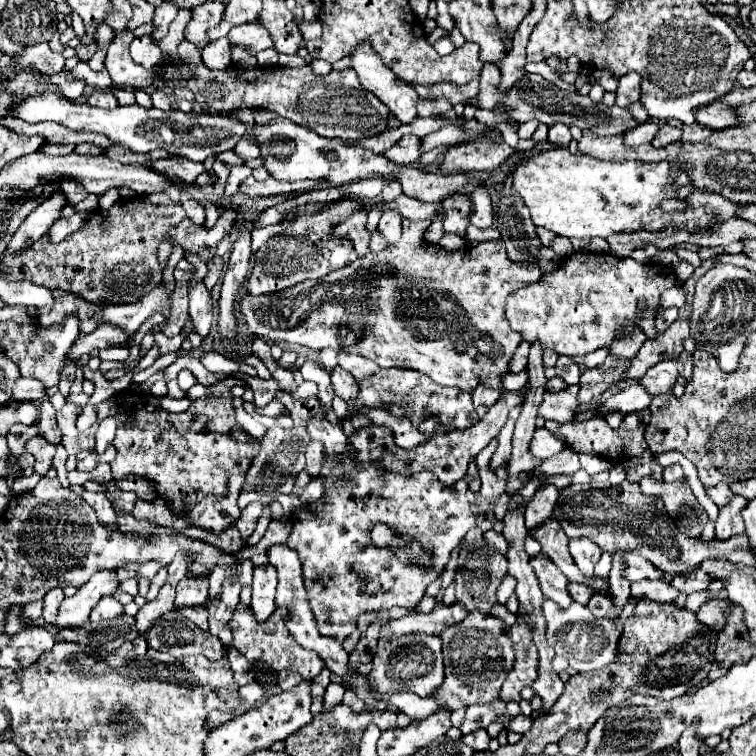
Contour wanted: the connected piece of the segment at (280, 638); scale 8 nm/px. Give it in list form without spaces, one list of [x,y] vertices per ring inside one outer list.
[[[239,604],[229,624],[233,630],[233,646],[247,658],[247,662],[251,662],[251,666],[263,664],[267,668],[273,668],[273,672],[293,670],[293,672],[299,672],[303,680],[313,680],[323,668],[323,660],[319,660],[319,656],[313,658],[315,652],[303,650],[295,642],[295,638],[291,638],[291,632],[287,630],[287,614],[283,614],[283,610],[279,608],[275,608],[271,618],[267,618],[265,622],[257,622],[255,616],[251,614],[251,608],[245,608],[243,604]]]

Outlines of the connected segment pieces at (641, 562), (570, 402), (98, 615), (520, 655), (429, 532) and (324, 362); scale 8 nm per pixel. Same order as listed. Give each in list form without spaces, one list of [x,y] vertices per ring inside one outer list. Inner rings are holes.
[[[619,550],[619,554],[623,554],[623,576],[629,582],[635,580],[643,580],[643,578],[661,578],[661,570],[657,570],[655,566],[651,566],[643,556],[639,556],[637,552],[623,552]]]
[[[567,386],[563,392],[547,392],[543,394],[543,402],[537,408],[537,416],[545,422],[553,420],[557,424],[565,424],[573,420],[573,410],[579,406],[577,400],[579,386]]]
[[[107,596],[107,598],[101,598],[95,604],[95,610],[91,610],[89,620],[91,622],[101,622],[101,620],[109,620],[109,618],[119,616],[121,612],[123,612],[123,606],[113,596]]]
[[[517,618],[517,624],[511,626],[511,638],[515,646],[515,666],[507,674],[507,680],[501,688],[503,702],[521,702],[521,690],[525,686],[533,686],[537,678],[537,648],[531,642],[531,628],[525,624],[525,618]]]
[[[359,464],[359,472],[351,474],[349,478],[335,482],[335,492],[327,490],[323,496],[323,502],[319,504],[319,512],[297,512],[293,514],[293,530],[287,538],[287,546],[299,552],[299,560],[303,564],[303,580],[307,588],[308,599],[311,600],[311,610],[315,614],[319,632],[323,636],[333,636],[337,640],[343,640],[353,634],[357,628],[357,614],[365,610],[383,610],[391,606],[415,606],[423,594],[425,588],[439,578],[443,572],[451,550],[457,546],[457,542],[465,536],[469,528],[475,526],[475,516],[469,510],[469,478],[461,478],[457,484],[445,486],[441,484],[431,472],[419,472],[413,476],[399,476],[399,474],[377,474],[375,466],[363,466]],[[375,522],[385,522],[409,540],[419,540],[425,548],[433,550],[433,568],[425,570],[417,564],[403,564],[399,562],[391,550],[387,548],[375,548],[369,532]]]
[[[324,348],[318,352],[319,362],[328,372],[338,365],[337,356],[337,351],[331,348]]]

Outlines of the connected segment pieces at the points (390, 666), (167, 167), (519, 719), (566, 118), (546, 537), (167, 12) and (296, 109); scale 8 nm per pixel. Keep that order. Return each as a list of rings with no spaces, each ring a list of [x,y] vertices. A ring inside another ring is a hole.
[[[413,632],[413,634],[391,634],[379,638],[377,652],[373,654],[373,670],[369,674],[369,684],[377,692],[415,692],[417,696],[433,696],[443,684],[443,656],[441,656],[441,638],[435,634]]]
[[[171,156],[171,158],[161,158],[153,162],[153,168],[159,172],[165,172],[169,178],[175,182],[195,182],[195,178],[205,170],[203,162],[193,162],[185,156]]]
[[[519,714],[515,718],[511,718],[509,722],[505,722],[505,730],[507,732],[517,732],[517,728],[519,728],[521,734],[523,734],[523,732],[527,732],[531,728],[531,722],[533,722],[531,716]]]
[[[489,62],[483,64],[481,68],[481,74],[479,74],[479,94],[475,98],[471,98],[471,106],[475,108],[481,108],[481,110],[491,110],[491,112],[497,112],[499,108],[503,108],[503,112],[517,120],[517,122],[527,122],[531,118],[537,118],[539,122],[547,124],[547,126],[553,126],[557,122],[563,122],[563,124],[575,124],[583,130],[593,130],[597,136],[609,136],[609,134],[619,134],[619,132],[625,132],[629,130],[631,126],[635,126],[635,122],[629,118],[627,110],[625,108],[619,108],[619,106],[611,106],[611,108],[605,108],[603,104],[595,104],[591,102],[589,96],[581,96],[581,94],[571,94],[567,90],[561,90],[557,88],[553,82],[545,80],[543,76],[539,74],[525,74],[521,82],[517,82],[513,88],[509,90],[501,90],[499,88],[501,84],[501,72],[499,72],[499,66],[491,66]]]
[[[553,518],[551,522],[545,522],[543,526],[539,526],[539,530],[535,530],[535,534],[531,534],[539,544],[541,544],[541,552],[547,554],[547,558],[551,558],[551,562],[555,562],[561,572],[571,580],[571,582],[581,582],[591,586],[595,592],[599,590],[607,590],[609,592],[609,584],[607,580],[597,580],[597,578],[585,578],[579,574],[577,566],[573,564],[573,558],[567,550],[567,542],[569,538],[565,536],[563,528],[559,526],[559,522]]]
[[[163,2],[157,10],[155,10],[155,18],[153,18],[153,26],[155,26],[155,30],[151,32],[151,38],[153,38],[153,42],[157,44],[163,36],[167,36],[167,26],[171,24],[171,20],[175,18],[175,14],[177,14],[177,6],[175,4],[171,4],[171,2]]]
[[[197,64],[185,68],[167,66],[167,70],[177,70],[185,78],[189,78],[189,70],[193,70],[199,80],[199,92],[215,110],[271,110],[281,118],[289,118],[299,126],[315,130],[315,134],[323,138],[359,140],[365,136],[375,136],[387,128],[387,106],[361,86],[355,70],[351,68],[331,70],[325,76],[315,76],[309,66],[251,70],[231,66],[227,70],[207,70],[203,64]]]

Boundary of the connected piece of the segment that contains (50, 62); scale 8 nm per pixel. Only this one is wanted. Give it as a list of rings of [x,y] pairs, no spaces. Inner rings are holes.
[[[41,42],[35,44],[31,48],[27,48],[21,56],[21,60],[15,64],[17,70],[21,68],[35,68],[41,74],[59,74],[65,68],[65,58],[61,52],[53,52],[49,42]]]

